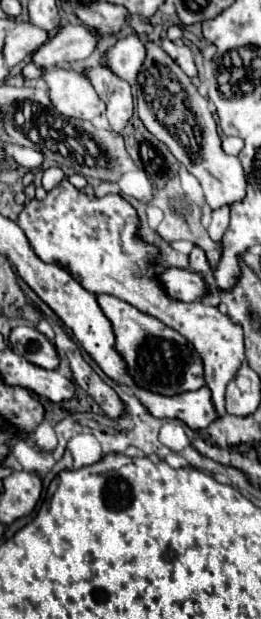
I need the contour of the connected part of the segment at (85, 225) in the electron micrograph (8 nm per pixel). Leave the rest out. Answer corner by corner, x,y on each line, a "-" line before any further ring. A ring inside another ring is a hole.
63,179
60,185
48,191
44,201
32,199
24,207
18,225
26,233
34,253
44,263
60,265
94,295
114,295
182,333
202,357
206,387
212,391
212,405
218,417
226,415
224,391
244,361
242,327
232,323
228,315
218,311
218,307
200,301
172,303
172,299
148,279
148,275
156,275
156,271
162,271
164,267
154,265
158,249
138,239
138,215
130,203
120,195
106,195
102,199
88,197
70,185
68,179

